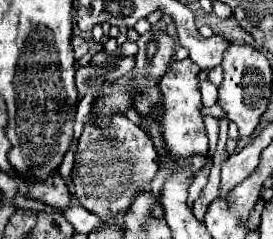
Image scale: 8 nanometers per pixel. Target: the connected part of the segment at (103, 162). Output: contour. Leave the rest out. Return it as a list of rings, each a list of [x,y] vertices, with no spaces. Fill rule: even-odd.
[[[94,114],[88,116],[88,122],[84,124],[82,136],[78,140],[76,156],[74,156],[74,168],[72,168],[72,192],[78,198],[78,202],[98,218],[122,218],[126,210],[130,210],[134,198],[142,192],[150,190],[150,182],[154,180],[156,172],[160,168],[160,154],[152,142],[152,138],[140,128],[140,124],[132,122],[126,114],[114,114],[110,124],[96,126]]]

